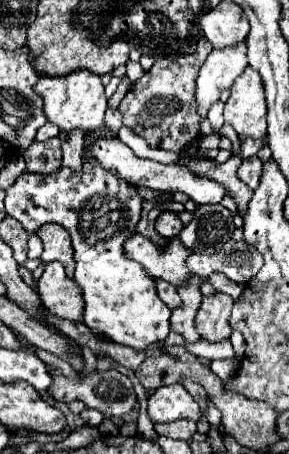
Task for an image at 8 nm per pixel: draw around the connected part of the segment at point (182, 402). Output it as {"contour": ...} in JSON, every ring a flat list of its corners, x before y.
{"contour":[[182,383,160,387,148,399,148,415,154,423,156,421,168,423,176,419,192,419,192,421,202,419,200,405,192,399,192,395,184,389]]}

